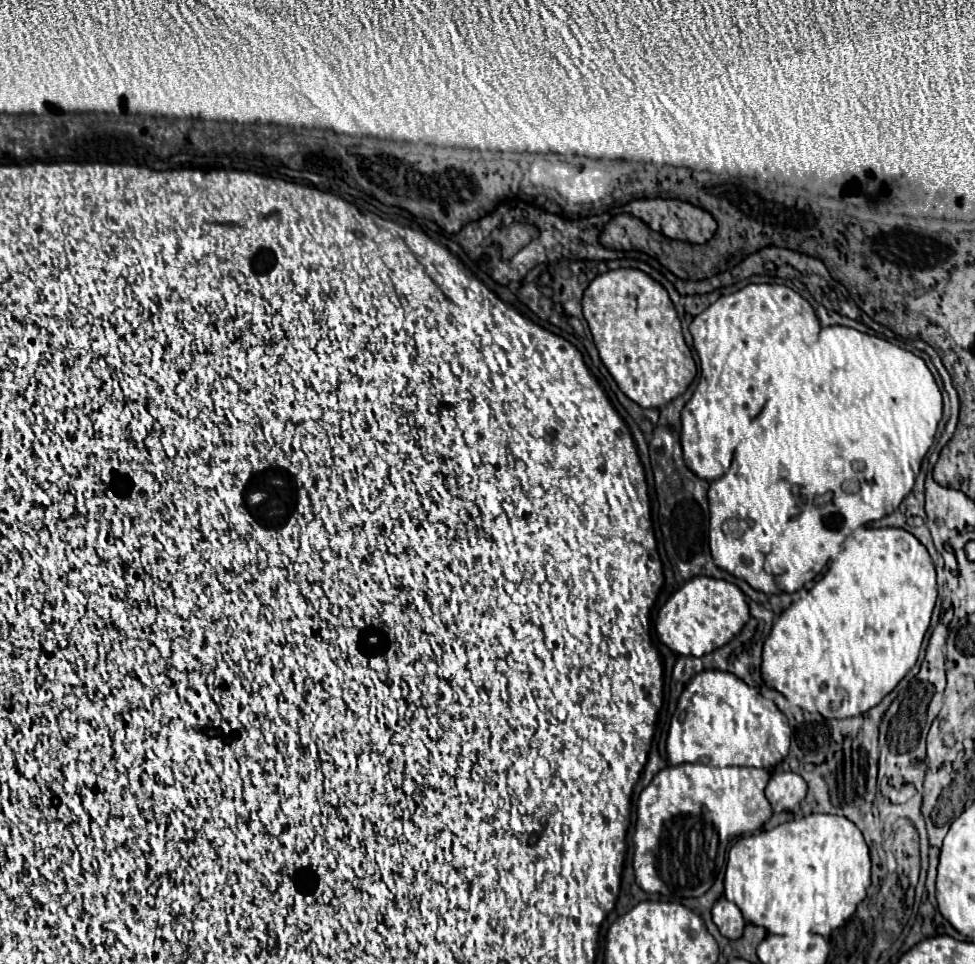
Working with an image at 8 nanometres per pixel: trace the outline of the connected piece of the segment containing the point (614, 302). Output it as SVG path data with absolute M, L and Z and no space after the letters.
M615 269L611 273L607 271L595 277L583 295L583 315L591 329L591 335L603 365L613 375L619 389L639 407L659 409L687 391L689 383L697 373L695 361L693 361L691 349L683 339L681 323L675 307L671 309L671 299L667 291L649 275L645 275L639 269Z

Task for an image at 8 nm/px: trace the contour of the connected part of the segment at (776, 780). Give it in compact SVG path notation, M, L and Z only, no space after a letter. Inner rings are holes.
M779 771L771 775L771 781L765 787L765 797L769 799L775 813L781 811L793 811L807 793L807 783L801 775L789 771Z

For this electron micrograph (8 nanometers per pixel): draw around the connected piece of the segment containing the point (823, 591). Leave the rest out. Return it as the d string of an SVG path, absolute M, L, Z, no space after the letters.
M859 527L851 537L845 539L845 543L841 545L839 555L835 557L835 561L831 563L831 567L827 569L827 573L823 575L823 579L819 579L803 599L795 601L791 607L787 607L779 621L773 625L765 645L763 645L763 665L761 665L761 675L763 681L777 689L779 693L783 693L787 697L787 701L797 703L799 707L811 713L823 715L826 720L829 719L845 719L861 715L865 711L869 711L871 707L879 705L881 699L885 695L889 695L897 683L909 673L909 669L917 663L919 651L921 651L921 643L923 637L929 629L929 619L931 619L931 611L935 607L937 599L937 581L936 571L927 549L917 541L915 535L911 535L905 529L893 529L893 527L885 527L885 529L871 529L871 527Z

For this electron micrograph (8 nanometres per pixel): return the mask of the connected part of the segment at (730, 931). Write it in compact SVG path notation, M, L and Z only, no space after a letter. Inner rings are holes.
M719 897L717 903L713 905L713 923L727 939L739 939L743 935L745 921L741 917L741 911L735 903L727 901L725 897Z

